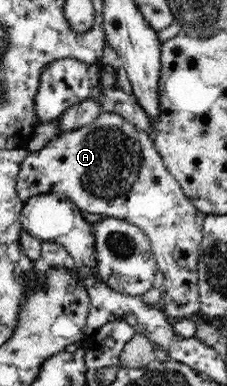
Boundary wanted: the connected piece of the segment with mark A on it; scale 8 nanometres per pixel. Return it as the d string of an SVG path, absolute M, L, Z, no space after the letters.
M102 112L91 125L56 135L39 151L26 151L16 185L18 198L24 204L30 197L41 194L62 194L82 212L106 215L138 226L148 236L157 269L165 277L165 296L170 303L164 305L164 314L171 320L196 317L196 311L199 311L201 305L197 261L204 237L203 218L206 214L198 211L186 198L181 185L167 170L152 137L146 131L138 130L122 116Z

